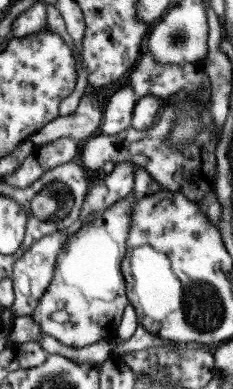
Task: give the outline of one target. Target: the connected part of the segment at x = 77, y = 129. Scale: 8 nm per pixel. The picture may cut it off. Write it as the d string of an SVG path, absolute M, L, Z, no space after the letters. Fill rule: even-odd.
M83 93L78 101L78 105L70 115L59 116L50 120L45 126L42 126L37 132L35 132L28 140L35 146L43 146L51 142L57 142L59 139L71 139L75 142L81 140L81 138L87 138L93 134L97 128L100 128L102 123L101 107L97 103L95 95Z

